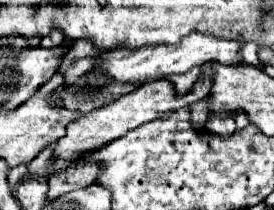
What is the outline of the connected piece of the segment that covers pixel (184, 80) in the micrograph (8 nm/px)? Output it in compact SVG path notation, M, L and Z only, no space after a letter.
M193 68L193 70L185 72L185 74L173 74L173 76L169 76L167 80L171 80L171 82L175 84L175 90L177 90L177 92L185 94L185 92L191 90L191 86L193 86L193 82L199 78L199 74L201 74L201 68Z

